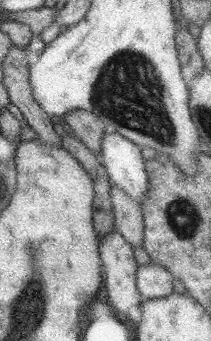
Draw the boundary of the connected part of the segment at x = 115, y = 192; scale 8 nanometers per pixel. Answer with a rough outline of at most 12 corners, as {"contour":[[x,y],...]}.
{"contour":[[111,188],[114,228],[133,248],[143,248],[140,204]]}

